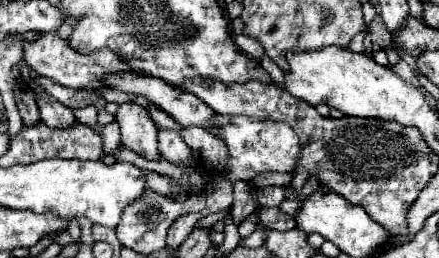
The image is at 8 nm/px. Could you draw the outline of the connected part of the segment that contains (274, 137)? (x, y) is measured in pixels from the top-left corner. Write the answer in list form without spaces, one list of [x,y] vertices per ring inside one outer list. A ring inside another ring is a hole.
[[[214,116],[210,134],[220,138],[228,148],[226,180],[230,180],[232,184],[240,180],[252,182],[256,176],[266,172],[294,174],[296,170],[300,140],[296,132],[292,132],[290,124],[276,120],[258,120],[248,116]]]

